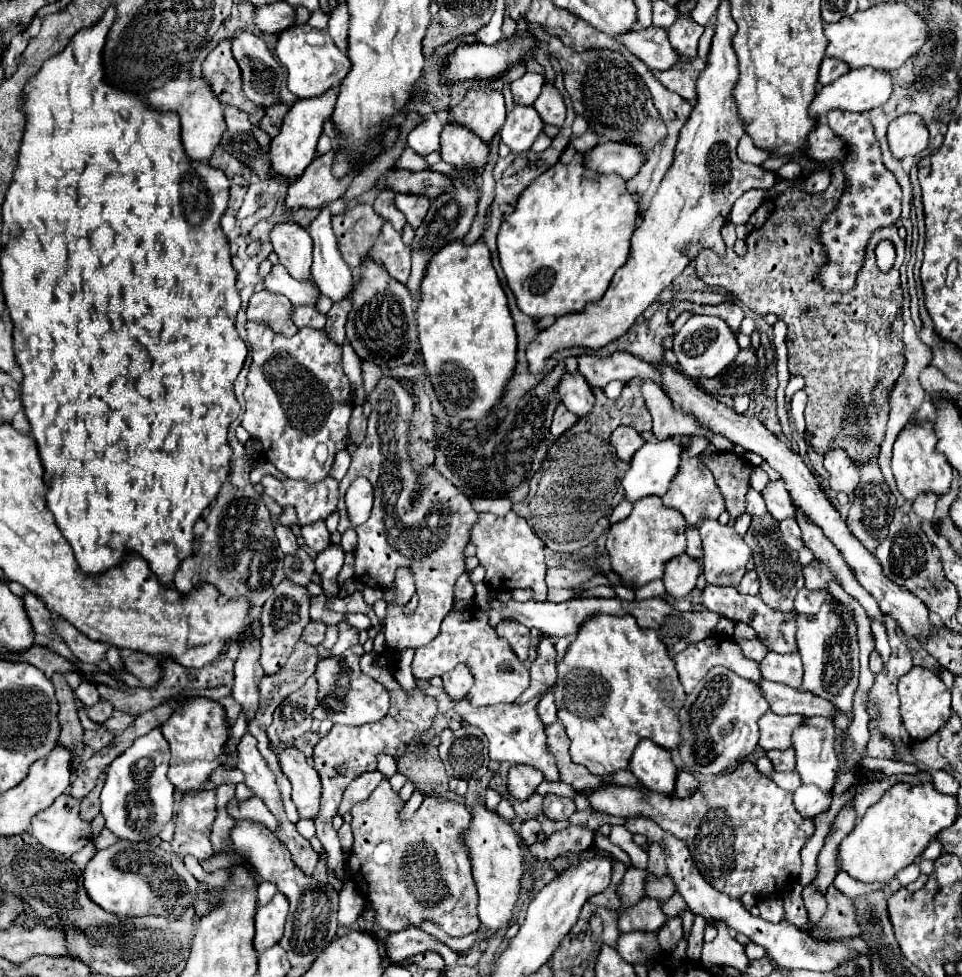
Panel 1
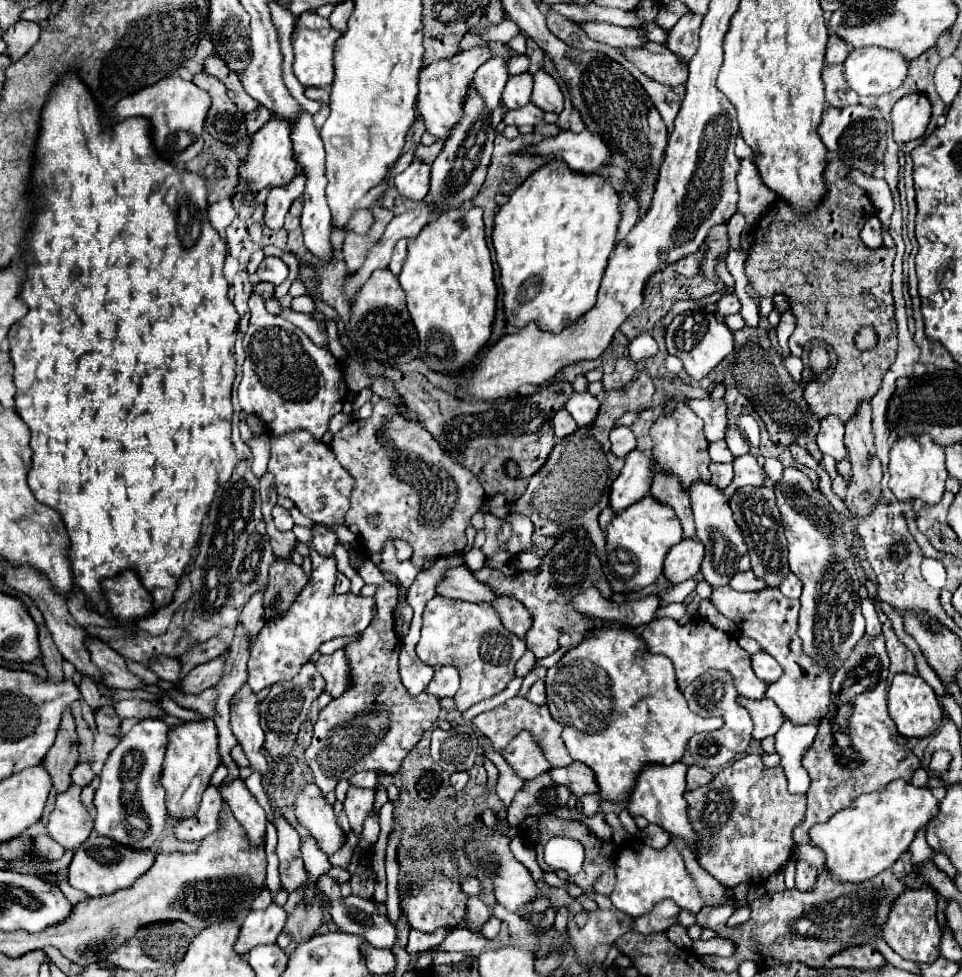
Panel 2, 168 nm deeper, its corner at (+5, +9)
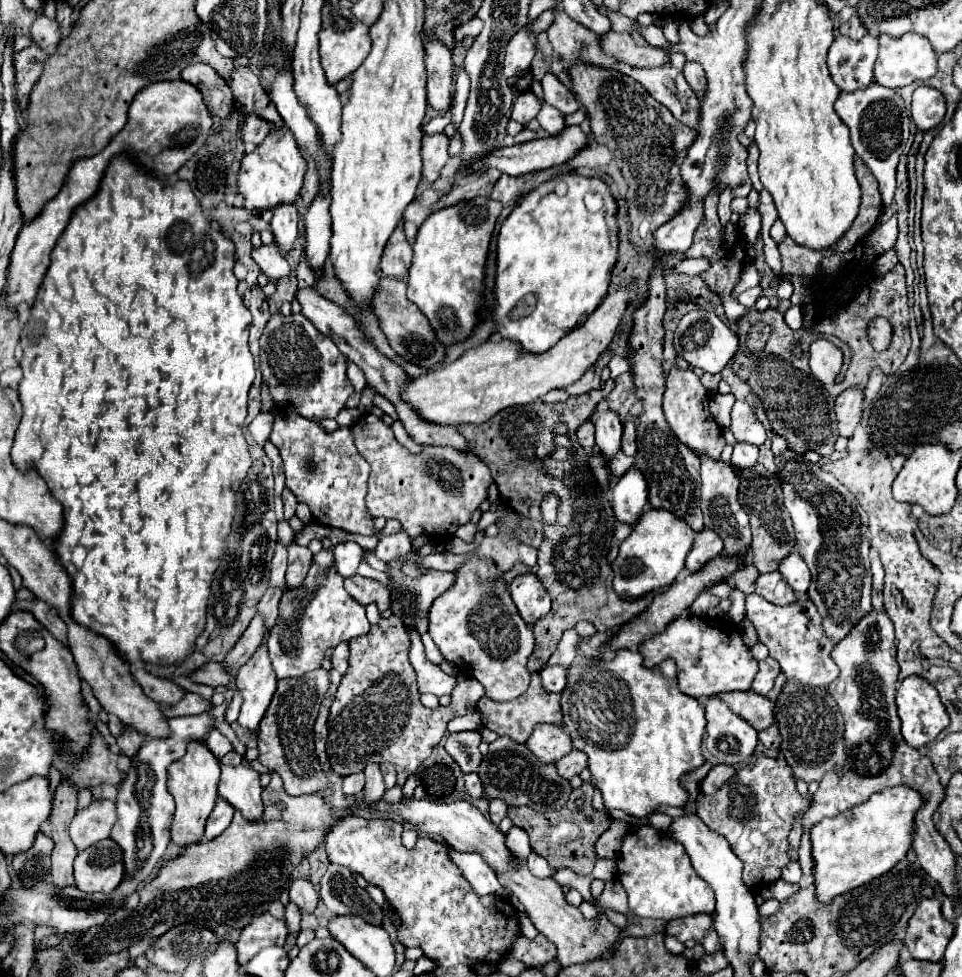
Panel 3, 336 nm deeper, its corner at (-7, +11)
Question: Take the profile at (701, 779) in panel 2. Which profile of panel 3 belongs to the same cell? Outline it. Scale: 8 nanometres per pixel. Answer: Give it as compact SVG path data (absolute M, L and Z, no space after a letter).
M718 764L714 766L708 776L704 778L702 782L702 792L704 794L714 794L714 790L718 790L726 780L730 780L732 776L736 774L736 770L732 766L726 766L726 764Z

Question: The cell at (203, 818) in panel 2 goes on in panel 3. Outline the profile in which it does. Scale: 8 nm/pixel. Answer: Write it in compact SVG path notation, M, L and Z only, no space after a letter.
M218 798L216 806L214 806L214 810L212 810L212 814L208 816L208 822L206 822L206 832L204 832L206 840L220 836L230 826L232 816L234 816L234 808L226 800Z

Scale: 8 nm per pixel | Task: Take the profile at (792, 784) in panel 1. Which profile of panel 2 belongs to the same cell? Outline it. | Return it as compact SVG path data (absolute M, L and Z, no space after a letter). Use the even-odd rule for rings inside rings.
M864 636L852 656L838 668L832 678L832 702L830 714L818 726L818 740L804 756L804 768L810 774L812 785L808 790L807 810L804 822L794 830L796 844L810 842L810 828L826 822L838 810L848 808L860 794L876 792L896 778L910 782L914 770L920 768L920 760L912 750L906 748L906 740L898 734L886 708L886 676L888 676L888 654L884 638ZM840 706L850 708L846 722L836 722ZM836 734L846 734L846 744L836 740Z

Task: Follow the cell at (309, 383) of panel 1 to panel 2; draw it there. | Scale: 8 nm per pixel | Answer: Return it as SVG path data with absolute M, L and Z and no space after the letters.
M252 294L248 306L252 318L244 336L246 360L238 386L242 412L246 416L258 416L272 436L306 430L320 440L324 432L328 432L332 416L342 412L342 404L348 396L348 386L338 360L326 346L316 346L292 322L270 314L260 296Z

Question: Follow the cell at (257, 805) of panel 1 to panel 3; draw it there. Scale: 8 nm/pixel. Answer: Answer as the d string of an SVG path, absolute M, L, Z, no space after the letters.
M292 902L286 906L286 924L288 924L288 932L300 930L300 912L296 906L292 906Z

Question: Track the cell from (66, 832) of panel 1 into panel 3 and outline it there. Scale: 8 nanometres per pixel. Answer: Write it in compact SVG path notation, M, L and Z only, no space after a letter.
M92 800L92 804L76 812L70 824L70 838L78 850L86 850L94 842L110 838L116 822L116 806L110 800Z

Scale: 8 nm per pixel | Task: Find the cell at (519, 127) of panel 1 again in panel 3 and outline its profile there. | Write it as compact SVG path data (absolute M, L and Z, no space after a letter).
M542 104L536 120L550 136L556 136L564 130L564 116L558 110L554 110L550 104Z

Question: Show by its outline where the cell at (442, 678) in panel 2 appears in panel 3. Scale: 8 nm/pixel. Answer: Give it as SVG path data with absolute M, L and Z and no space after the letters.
M410 630L410 640L412 640L412 648L410 648L410 662L418 674L418 690L420 694L450 694L452 688L456 686L456 678L442 672L442 668L438 664L432 664L426 654L424 654L424 646L420 646L420 636Z

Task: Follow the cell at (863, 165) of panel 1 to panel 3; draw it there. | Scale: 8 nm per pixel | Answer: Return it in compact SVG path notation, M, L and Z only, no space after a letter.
M868 32L862 40L852 40L840 34L828 52L828 70L832 74L834 84L846 92L848 90L854 92L868 86L872 82L872 68L874 68L876 56L878 56L878 34Z

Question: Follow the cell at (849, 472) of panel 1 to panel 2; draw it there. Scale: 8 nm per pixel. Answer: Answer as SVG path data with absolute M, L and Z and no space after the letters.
M828 416L822 420L816 442L818 442L820 452L832 456L836 462L848 456L846 446L844 446L844 424L836 416Z

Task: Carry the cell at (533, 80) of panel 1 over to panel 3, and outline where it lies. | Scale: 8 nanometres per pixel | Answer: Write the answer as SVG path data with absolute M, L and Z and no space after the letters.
M528 90L528 92L522 92L522 94L518 94L514 98L514 108L512 108L512 116L510 118L520 122L522 126L528 126L528 122L532 118L536 118L538 110L540 110L538 98Z

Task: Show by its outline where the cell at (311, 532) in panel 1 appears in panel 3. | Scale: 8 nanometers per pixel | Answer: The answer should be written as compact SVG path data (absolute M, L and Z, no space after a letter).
M342 542L334 546L334 560L336 568L344 578L350 578L358 572L358 566L362 562L364 550L356 542Z

